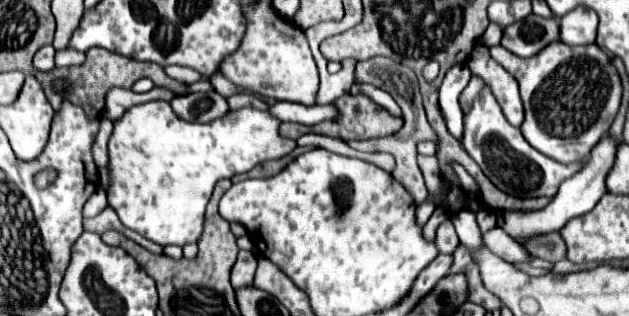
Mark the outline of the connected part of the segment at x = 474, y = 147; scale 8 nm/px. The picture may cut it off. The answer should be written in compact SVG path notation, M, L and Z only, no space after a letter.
M483 87L473 103L473 109L465 115L465 133L461 143L465 151L477 161L481 171L491 179L491 183L515 197L553 197L559 185L583 167L583 163L557 163L533 149L521 135L521 129L513 127L505 119L499 103L487 87Z

